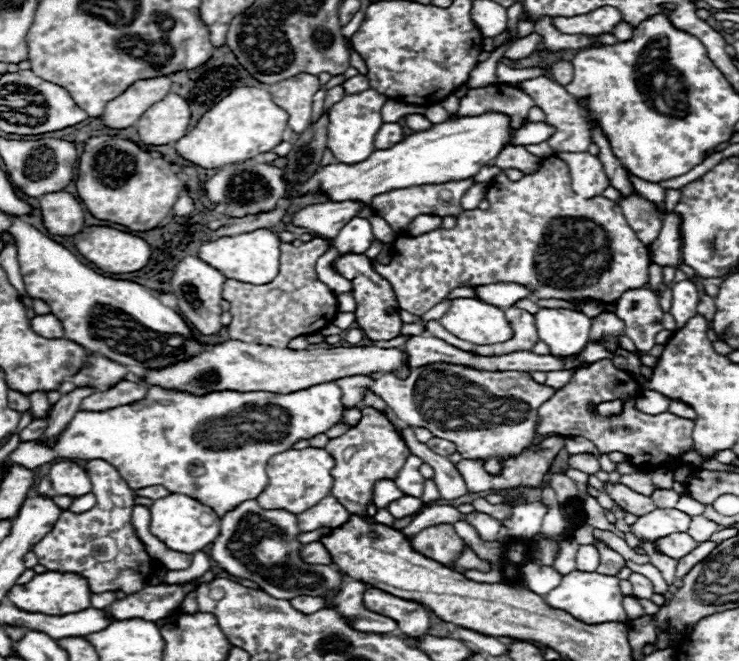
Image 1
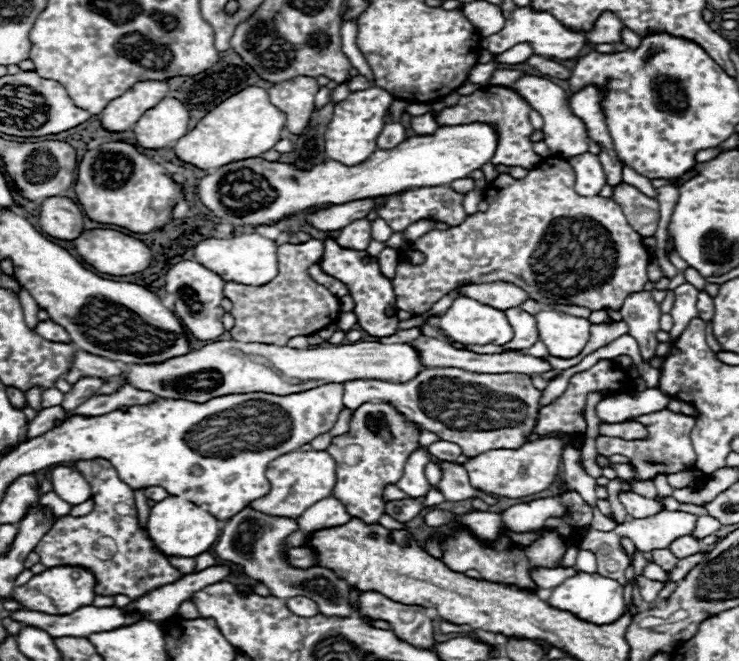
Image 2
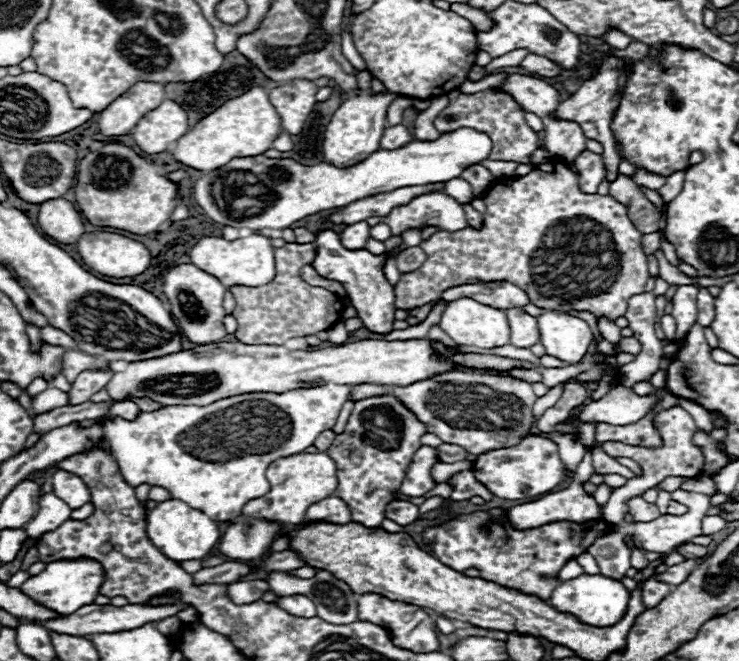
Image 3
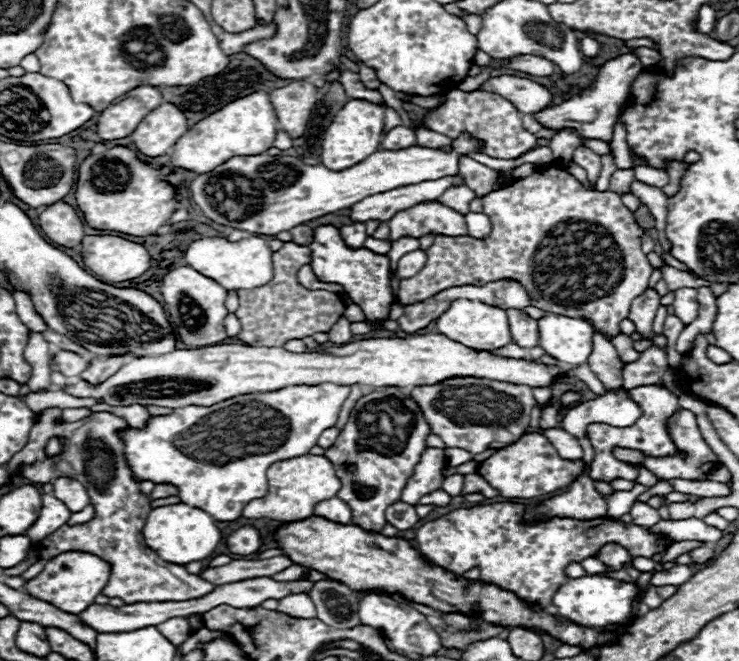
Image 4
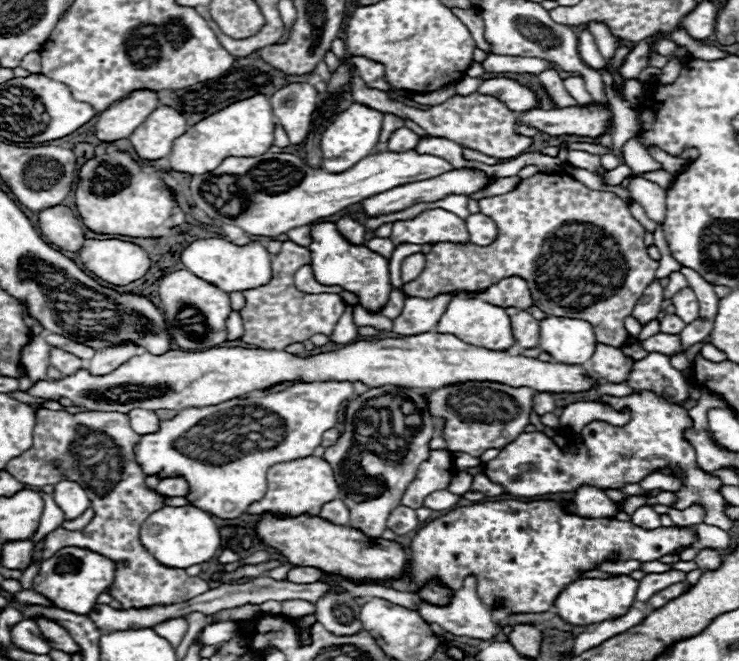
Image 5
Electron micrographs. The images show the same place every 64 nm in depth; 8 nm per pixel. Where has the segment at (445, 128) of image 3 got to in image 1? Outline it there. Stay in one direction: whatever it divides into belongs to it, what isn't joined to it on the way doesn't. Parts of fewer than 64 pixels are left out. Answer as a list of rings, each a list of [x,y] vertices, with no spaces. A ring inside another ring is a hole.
[[[492,84],[484,88],[470,88],[466,96],[460,100],[460,108],[450,120],[462,116],[482,116],[486,112],[502,112],[510,118],[510,128],[520,128],[526,118],[528,110],[534,106],[530,96],[510,84]],[[506,144],[506,146],[500,150],[498,158],[494,158],[494,164],[500,166],[502,170],[518,168],[518,170],[522,170],[524,174],[536,172],[536,170],[540,168],[540,162],[542,162],[542,158],[530,154],[530,152],[526,150],[526,146],[514,146],[514,144]]]

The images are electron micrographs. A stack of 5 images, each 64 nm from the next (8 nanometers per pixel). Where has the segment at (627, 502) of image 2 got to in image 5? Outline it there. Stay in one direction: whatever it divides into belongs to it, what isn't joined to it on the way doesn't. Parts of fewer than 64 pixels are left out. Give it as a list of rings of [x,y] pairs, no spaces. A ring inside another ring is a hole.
[[[640,506],[634,514],[632,514],[632,522],[638,524],[644,530],[654,530],[660,528],[660,516],[650,508],[650,506]]]

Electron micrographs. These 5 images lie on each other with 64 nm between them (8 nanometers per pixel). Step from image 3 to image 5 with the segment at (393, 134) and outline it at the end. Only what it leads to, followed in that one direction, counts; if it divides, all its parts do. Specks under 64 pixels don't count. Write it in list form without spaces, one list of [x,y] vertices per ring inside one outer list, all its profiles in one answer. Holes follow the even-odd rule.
[[[400,128],[400,130],[396,130],[396,132],[390,136],[386,148],[392,150],[392,152],[406,152],[406,150],[414,150],[414,148],[418,146],[418,140],[420,140],[420,138],[418,138],[412,130]]]

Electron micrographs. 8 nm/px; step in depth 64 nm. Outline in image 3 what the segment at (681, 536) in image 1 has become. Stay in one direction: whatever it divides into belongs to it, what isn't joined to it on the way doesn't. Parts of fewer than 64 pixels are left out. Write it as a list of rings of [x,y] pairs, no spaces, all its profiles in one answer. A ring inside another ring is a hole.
[[[684,544],[678,552],[686,558],[704,558],[704,556],[710,554],[706,546],[696,546],[696,544]]]

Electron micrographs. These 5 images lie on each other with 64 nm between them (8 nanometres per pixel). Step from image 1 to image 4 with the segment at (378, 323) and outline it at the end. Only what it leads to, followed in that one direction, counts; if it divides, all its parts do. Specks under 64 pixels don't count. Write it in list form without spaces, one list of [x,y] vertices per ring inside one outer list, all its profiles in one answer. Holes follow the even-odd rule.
[[[318,226],[314,228],[314,240],[310,244],[312,250],[312,268],[318,280],[326,280],[330,284],[342,284],[344,292],[362,308],[370,322],[386,320],[390,304],[394,300],[390,288],[390,260],[388,256],[374,254],[366,248],[348,248],[334,226]]]

